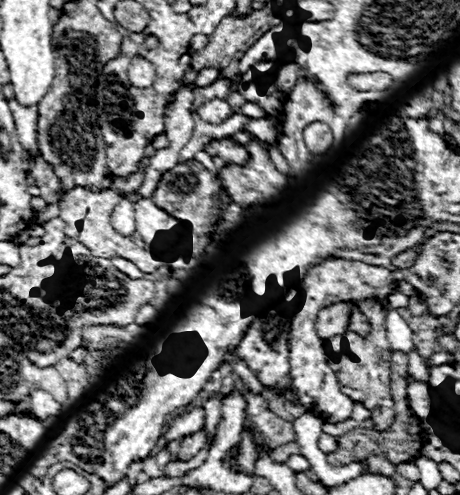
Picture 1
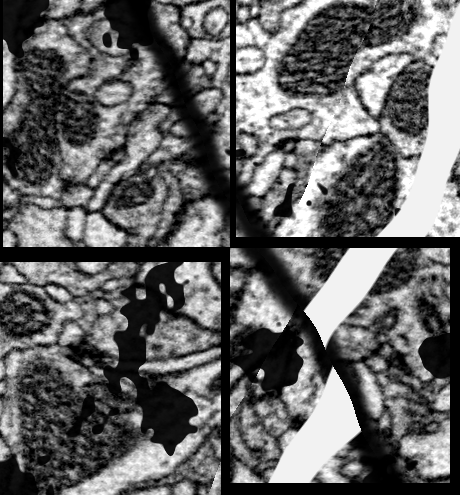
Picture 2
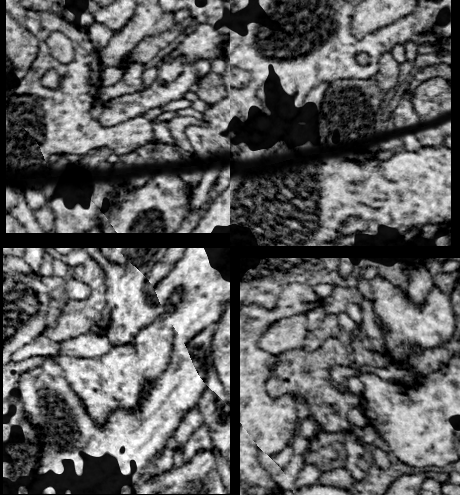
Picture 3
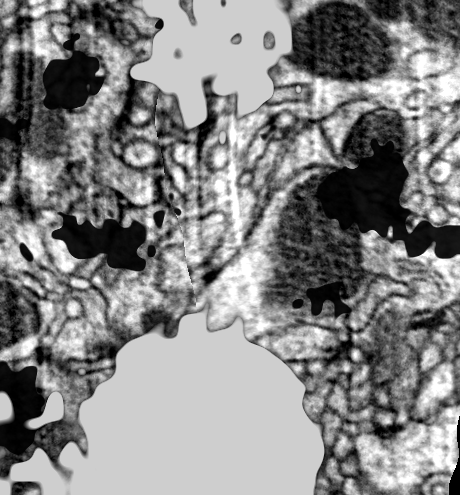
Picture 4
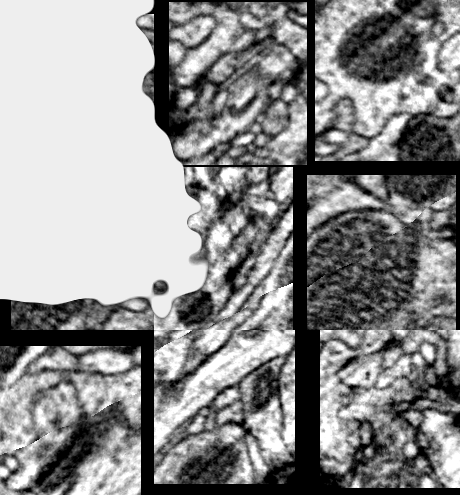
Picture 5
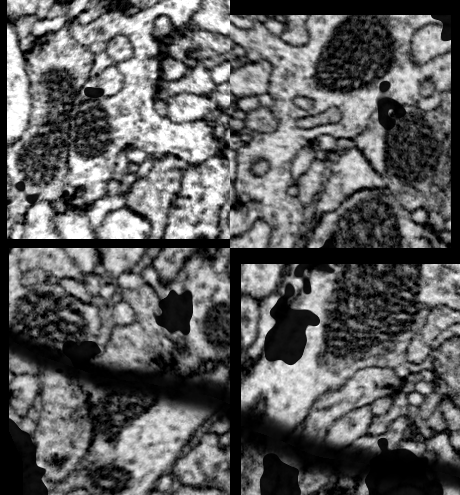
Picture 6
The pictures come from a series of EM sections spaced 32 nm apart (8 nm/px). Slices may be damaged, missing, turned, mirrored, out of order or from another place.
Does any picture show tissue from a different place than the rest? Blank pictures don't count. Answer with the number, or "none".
none

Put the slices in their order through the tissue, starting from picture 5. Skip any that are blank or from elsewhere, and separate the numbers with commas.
5, 3, 6, 4, 1, 2

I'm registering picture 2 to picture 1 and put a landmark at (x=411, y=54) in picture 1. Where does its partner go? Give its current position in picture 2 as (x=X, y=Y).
(x=329, y=85)

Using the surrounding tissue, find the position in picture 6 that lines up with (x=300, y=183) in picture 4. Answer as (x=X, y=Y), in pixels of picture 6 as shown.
(x=349, y=206)

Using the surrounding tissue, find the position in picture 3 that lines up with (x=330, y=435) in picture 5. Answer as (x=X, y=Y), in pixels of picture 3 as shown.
(x=262, y=413)

